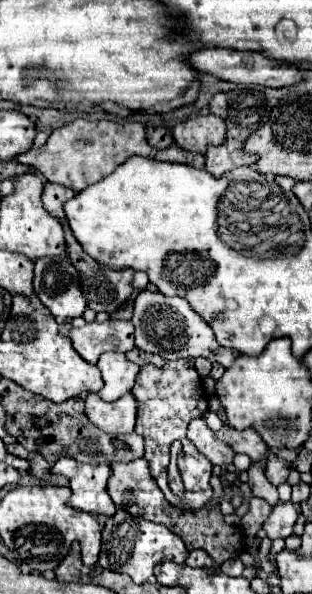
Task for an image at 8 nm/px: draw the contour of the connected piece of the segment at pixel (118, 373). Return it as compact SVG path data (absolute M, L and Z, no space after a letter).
M120 352L102 354L96 366L100 368L104 378L104 388L98 392L98 396L106 402L114 402L126 392L130 392L140 372L140 368L130 360L126 360L126 356Z

